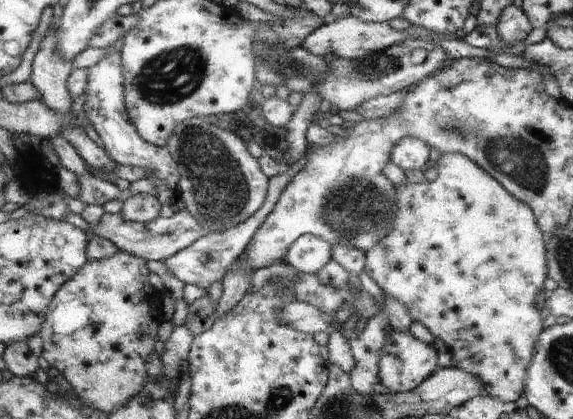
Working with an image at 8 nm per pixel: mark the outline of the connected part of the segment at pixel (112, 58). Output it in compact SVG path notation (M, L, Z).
M112 47L103 49L106 52L104 59L99 61L95 66L88 69L88 84L89 96L84 102L83 110L90 122L93 124L97 134L99 134L104 148L109 152L112 160L116 163L145 168L151 170L153 173L150 176L166 180L170 187L177 190L179 179L181 178L181 171L177 166L176 159L173 158L172 152L168 147L158 147L154 144L148 143L138 132L136 126L129 118L126 102L124 99L124 70L122 65L121 51L113 50Z

